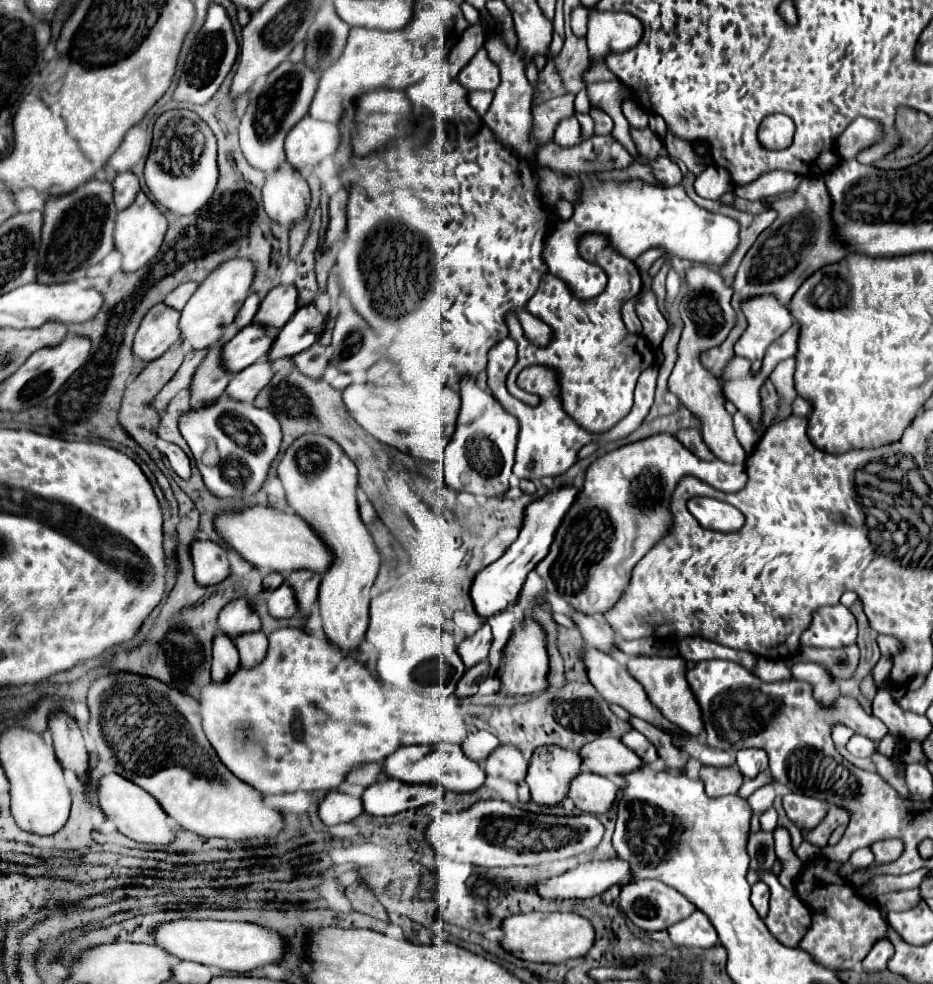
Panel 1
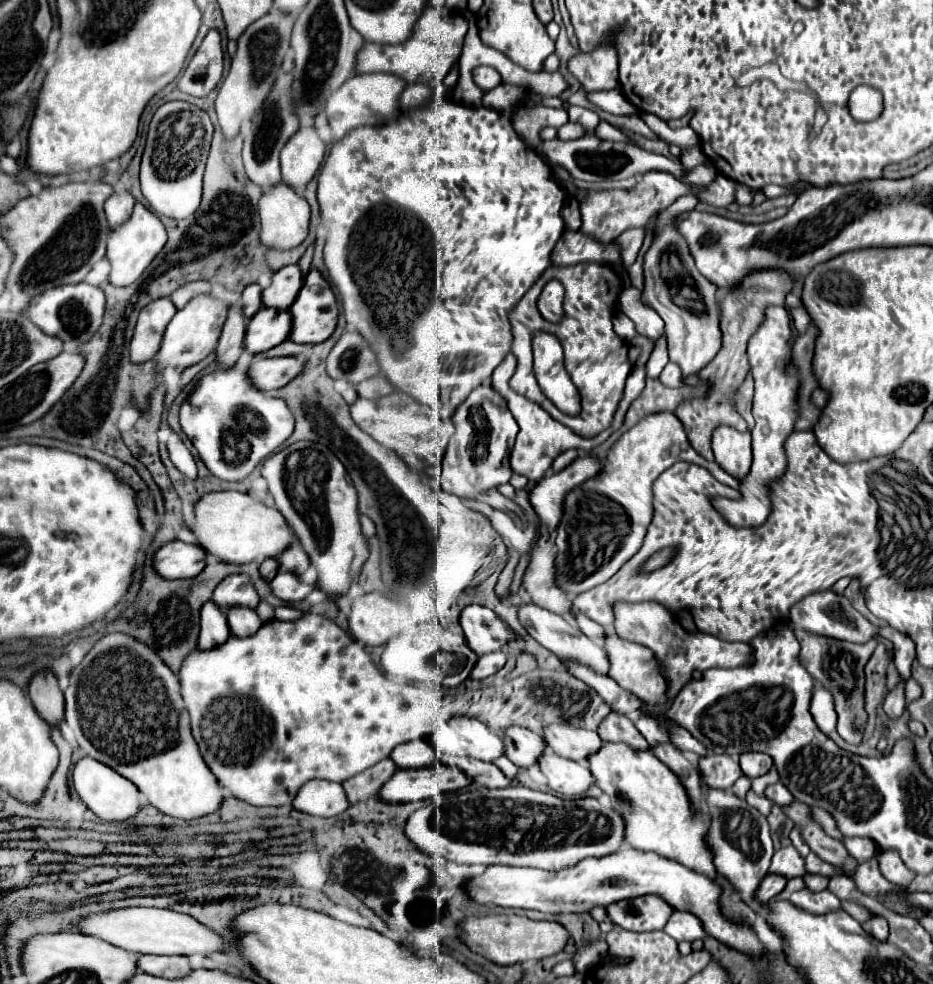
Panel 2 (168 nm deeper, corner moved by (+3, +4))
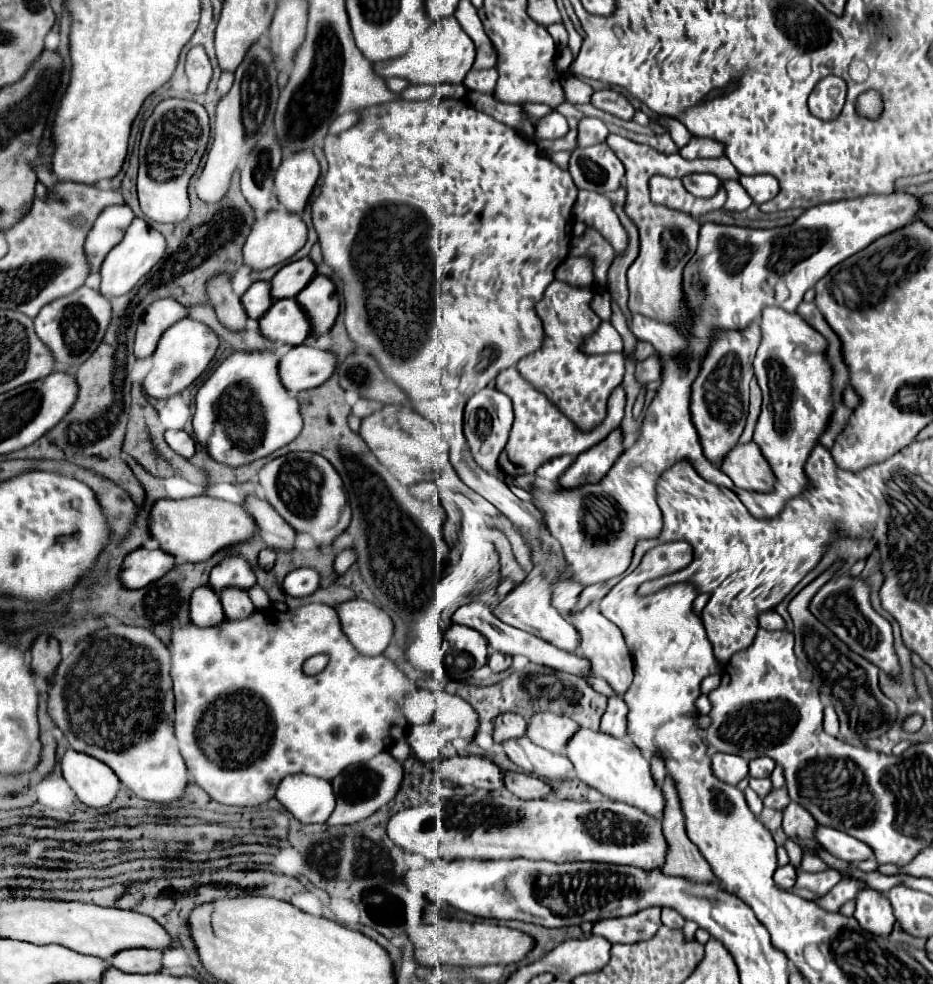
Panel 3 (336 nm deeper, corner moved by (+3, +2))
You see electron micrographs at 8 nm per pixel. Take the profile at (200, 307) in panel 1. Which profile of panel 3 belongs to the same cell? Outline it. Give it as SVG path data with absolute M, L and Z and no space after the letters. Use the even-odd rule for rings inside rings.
M181 319L171 325L159 339L155 353L151 355L153 369L143 381L143 391L153 399L169 399L183 393L209 365L219 347L219 337L203 323L193 319Z

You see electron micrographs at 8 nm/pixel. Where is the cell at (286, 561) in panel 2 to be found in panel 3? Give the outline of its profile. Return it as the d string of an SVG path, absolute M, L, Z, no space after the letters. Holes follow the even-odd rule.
M247 495L243 507L255 519L255 525L259 527L259 537L267 543L269 549L289 551L293 547L295 529L291 529L265 499L257 495Z

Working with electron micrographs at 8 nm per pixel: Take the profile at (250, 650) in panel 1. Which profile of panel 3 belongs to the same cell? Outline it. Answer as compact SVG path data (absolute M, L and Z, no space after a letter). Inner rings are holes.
M229 587L227 591L221 591L219 597L227 619L243 619L255 611L247 591L235 591L235 587Z

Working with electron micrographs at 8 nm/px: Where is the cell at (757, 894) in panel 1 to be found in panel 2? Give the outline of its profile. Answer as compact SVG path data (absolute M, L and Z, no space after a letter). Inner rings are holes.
M767 875L761 883L759 883L759 889L755 891L755 897L759 897L759 901L769 901L773 899L777 893L783 891L787 879L781 877L781 875Z

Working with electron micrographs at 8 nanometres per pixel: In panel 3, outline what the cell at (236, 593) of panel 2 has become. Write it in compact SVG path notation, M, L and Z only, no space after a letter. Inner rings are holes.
M227 555L219 565L211 569L209 585L221 593L225 587L239 587L243 591L255 585L255 573L241 555Z

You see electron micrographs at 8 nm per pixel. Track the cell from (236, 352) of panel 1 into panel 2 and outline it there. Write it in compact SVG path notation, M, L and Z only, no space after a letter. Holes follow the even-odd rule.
M263 307L249 323L245 337L245 351L249 355L259 355L289 337L291 315L289 311L277 311Z

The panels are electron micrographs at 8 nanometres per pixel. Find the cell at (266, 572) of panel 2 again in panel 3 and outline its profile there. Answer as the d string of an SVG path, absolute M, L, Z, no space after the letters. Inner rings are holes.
M267 547L267 549L263 549L263 551L259 553L259 565L261 565L265 571L273 569L275 559L277 559L277 553L275 553L275 551L271 551L269 547Z

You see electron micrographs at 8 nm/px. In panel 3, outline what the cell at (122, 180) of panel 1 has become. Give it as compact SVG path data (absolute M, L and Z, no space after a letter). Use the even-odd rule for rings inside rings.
M127 205L107 207L99 215L99 219L95 221L85 241L85 255L89 261L91 273L99 271L105 255L123 239L123 233L131 225L133 219L135 215Z

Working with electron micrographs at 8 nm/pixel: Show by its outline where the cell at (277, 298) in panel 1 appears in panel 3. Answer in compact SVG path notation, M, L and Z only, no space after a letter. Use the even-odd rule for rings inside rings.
M305 257L293 263L287 263L279 269L279 273L271 281L271 295L273 299L287 299L297 297L297 293L307 287L307 283L315 275L315 263Z

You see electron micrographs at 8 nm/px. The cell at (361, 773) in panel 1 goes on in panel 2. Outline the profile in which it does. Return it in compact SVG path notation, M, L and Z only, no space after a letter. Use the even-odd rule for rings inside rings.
M383 759L377 765L365 769L363 773L347 779L343 783L347 799L351 803L357 803L361 799L373 797L375 793L379 793L379 789L383 787L383 783L395 773L395 769L397 769L397 765L391 759Z

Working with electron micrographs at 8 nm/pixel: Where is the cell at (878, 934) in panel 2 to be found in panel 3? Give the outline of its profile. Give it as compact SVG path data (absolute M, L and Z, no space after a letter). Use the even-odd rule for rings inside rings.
M861 889L855 897L855 919L859 925L875 935L887 937L895 925L889 899L875 889Z

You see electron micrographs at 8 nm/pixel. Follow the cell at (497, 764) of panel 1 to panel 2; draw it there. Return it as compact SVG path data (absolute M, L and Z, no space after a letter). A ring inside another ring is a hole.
M459 717L457 719L459 735L465 739L467 753L479 761L495 761L503 753L503 739L493 733L487 725L483 725L477 719L471 717Z

